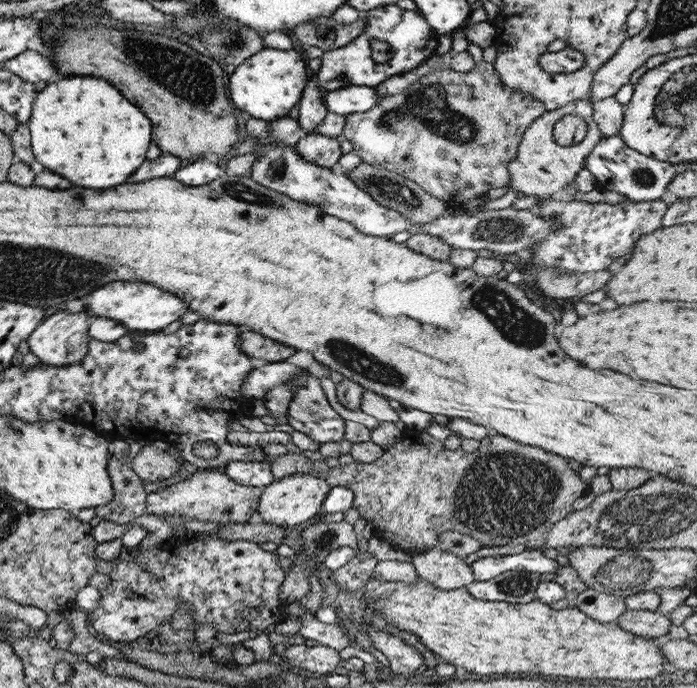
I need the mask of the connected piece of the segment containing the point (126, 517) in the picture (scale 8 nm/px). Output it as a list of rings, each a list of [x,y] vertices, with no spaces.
[[[110,452],[106,469],[111,481],[113,496],[109,502],[94,507],[95,516],[101,521],[113,523],[133,522],[145,513],[145,497],[143,480],[130,468],[129,463],[122,465],[115,462],[116,458]]]

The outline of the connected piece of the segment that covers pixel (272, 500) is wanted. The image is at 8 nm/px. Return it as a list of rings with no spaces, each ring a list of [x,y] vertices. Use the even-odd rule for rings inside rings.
[[[310,473],[285,476],[261,488],[257,513],[261,515],[263,522],[281,527],[305,522],[321,510],[322,500],[330,488],[331,486],[327,481],[319,477],[313,477]]]

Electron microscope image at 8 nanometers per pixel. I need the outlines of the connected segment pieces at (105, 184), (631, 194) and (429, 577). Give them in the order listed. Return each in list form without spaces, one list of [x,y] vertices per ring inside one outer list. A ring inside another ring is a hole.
[[[89,76],[63,78],[37,91],[25,125],[30,134],[30,149],[38,168],[45,166],[45,169],[63,176],[71,184],[93,190],[105,190],[127,180],[129,174],[145,160],[145,150],[152,143],[149,120],[145,120],[139,108],[127,102],[105,80]]]
[[[615,135],[599,139],[591,152],[584,156],[583,166],[596,180],[599,189],[622,194],[631,202],[645,202],[659,198],[675,174],[674,165],[629,148],[621,137]]]
[[[431,548],[412,553],[411,563],[419,577],[441,590],[453,590],[474,581],[472,570],[464,559],[450,552]]]

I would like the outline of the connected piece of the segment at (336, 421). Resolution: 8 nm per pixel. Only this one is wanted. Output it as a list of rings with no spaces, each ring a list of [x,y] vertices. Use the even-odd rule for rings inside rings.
[[[305,371],[303,376],[293,378],[288,384],[293,385],[293,393],[297,394],[293,394],[293,398],[291,398],[289,406],[287,406],[287,421],[284,427],[288,430],[297,430],[301,434],[306,434],[311,440],[319,444],[344,440],[344,420],[329,406],[319,385],[319,380]]]

